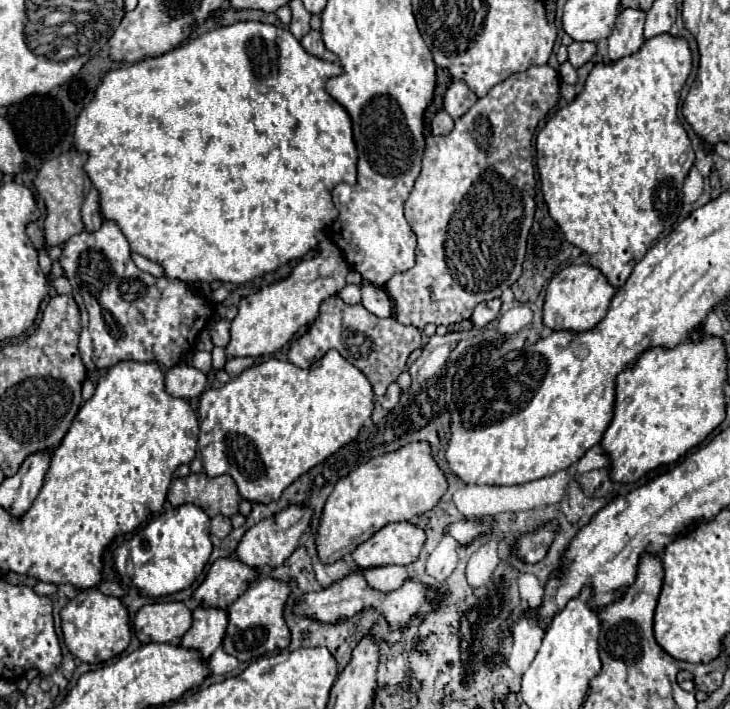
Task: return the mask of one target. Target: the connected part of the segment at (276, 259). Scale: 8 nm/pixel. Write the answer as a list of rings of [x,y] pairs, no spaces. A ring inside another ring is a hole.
[[[237,22],[233,26],[223,26],[197,36],[159,58],[111,70],[97,88],[95,98],[79,114],[75,126],[75,148],[89,154],[85,170],[101,194],[101,214],[119,224],[133,252],[161,264],[169,280],[207,284],[217,280],[239,286],[275,272],[291,260],[301,260],[309,250],[317,248],[323,238],[321,234],[339,216],[331,200],[331,190],[341,182],[357,184],[357,146],[353,140],[351,116],[325,90],[327,80],[341,72],[343,68],[339,64],[307,54],[287,28],[263,22]]]

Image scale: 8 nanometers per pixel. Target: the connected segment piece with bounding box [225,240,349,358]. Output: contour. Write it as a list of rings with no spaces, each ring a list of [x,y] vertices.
[[[331,240],[319,244],[319,254],[299,262],[287,280],[275,282],[239,302],[239,314],[231,322],[231,342],[225,348],[227,356],[267,356],[287,346],[301,326],[309,326],[319,318],[321,304],[339,294],[347,284],[349,266],[343,252]]]

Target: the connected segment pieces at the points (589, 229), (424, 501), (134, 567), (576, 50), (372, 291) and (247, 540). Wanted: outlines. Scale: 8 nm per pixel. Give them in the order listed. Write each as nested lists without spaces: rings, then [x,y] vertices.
[[[669,34],[655,36],[633,56],[607,66],[597,64],[583,92],[561,108],[537,134],[537,170],[551,218],[567,242],[587,256],[587,264],[597,268],[615,288],[625,284],[639,258],[643,258],[659,234],[679,220],[681,188],[695,160],[687,132],[677,118],[679,92],[689,72],[691,52],[687,42]]]
[[[413,442],[397,452],[371,458],[341,478],[327,498],[315,536],[321,564],[341,560],[391,522],[409,522],[415,516],[433,510],[445,490],[447,480],[433,460],[431,446],[427,442]]]
[[[183,504],[163,512],[157,520],[141,528],[129,540],[113,550],[113,566],[121,584],[137,590],[141,596],[163,598],[189,588],[203,572],[211,556],[209,518],[197,506]]]
[[[573,42],[569,46],[569,62],[573,68],[581,68],[597,54],[597,42]]]
[[[363,284],[361,286],[361,298],[363,298],[363,306],[379,316],[379,318],[387,318],[391,316],[391,300],[387,298],[387,292],[385,288],[381,286],[375,286],[375,284]]]
[[[289,506],[287,510],[275,514],[273,518],[261,520],[259,524],[255,524],[253,528],[249,528],[243,534],[243,538],[235,550],[237,560],[251,566],[251,568],[257,568],[257,570],[263,566],[269,566],[269,568],[281,566],[299,546],[299,538],[309,526],[309,518],[311,518],[311,510],[307,510],[305,506]]]

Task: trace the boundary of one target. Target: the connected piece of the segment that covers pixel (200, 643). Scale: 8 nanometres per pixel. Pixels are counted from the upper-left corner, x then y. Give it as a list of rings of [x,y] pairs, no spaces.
[[[195,608],[193,624],[181,638],[181,646],[187,650],[199,650],[201,658],[207,660],[223,638],[223,626],[227,626],[227,614],[217,608]]]

